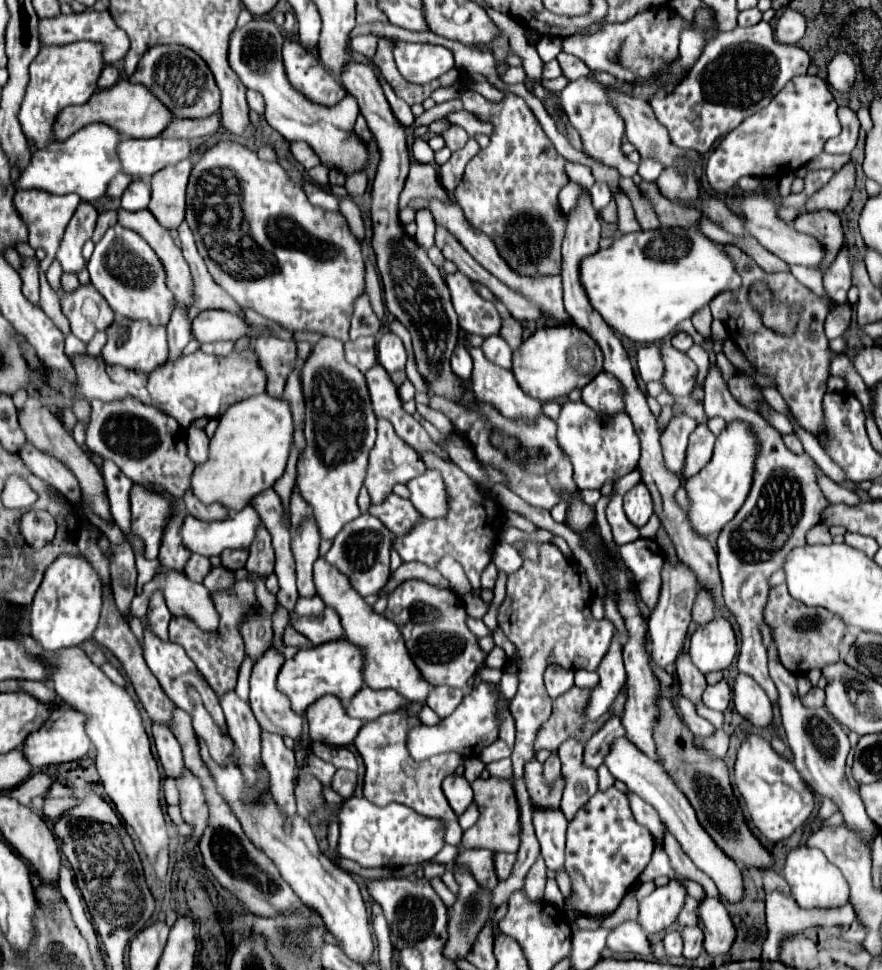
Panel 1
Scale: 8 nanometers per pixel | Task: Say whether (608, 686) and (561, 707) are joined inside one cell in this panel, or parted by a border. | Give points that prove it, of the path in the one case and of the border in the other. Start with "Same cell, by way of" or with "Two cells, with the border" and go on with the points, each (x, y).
Two cells, with the border (590, 689), (590, 697), (584, 710), (584, 718), (587, 723), (596, 723), (603, 715), (606, 715), (610, 711), (614, 700), (624, 691)

